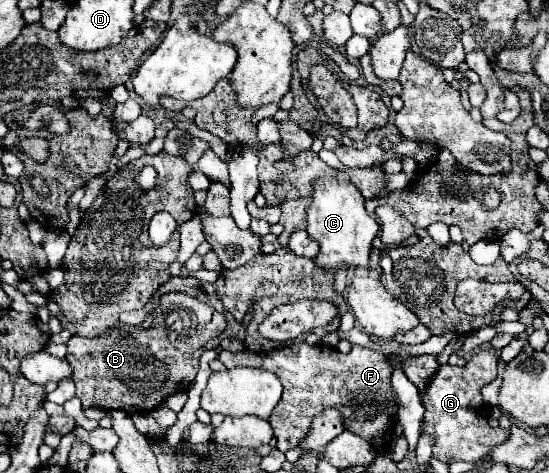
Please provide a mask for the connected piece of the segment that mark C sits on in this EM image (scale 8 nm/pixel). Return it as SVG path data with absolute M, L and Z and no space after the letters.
M345 167L335 169L335 175L323 175L313 181L311 203L307 207L307 233L321 245L317 265L333 271L339 263L347 263L349 267L367 267L371 241L377 231L379 223L365 211L365 197L359 193Z

